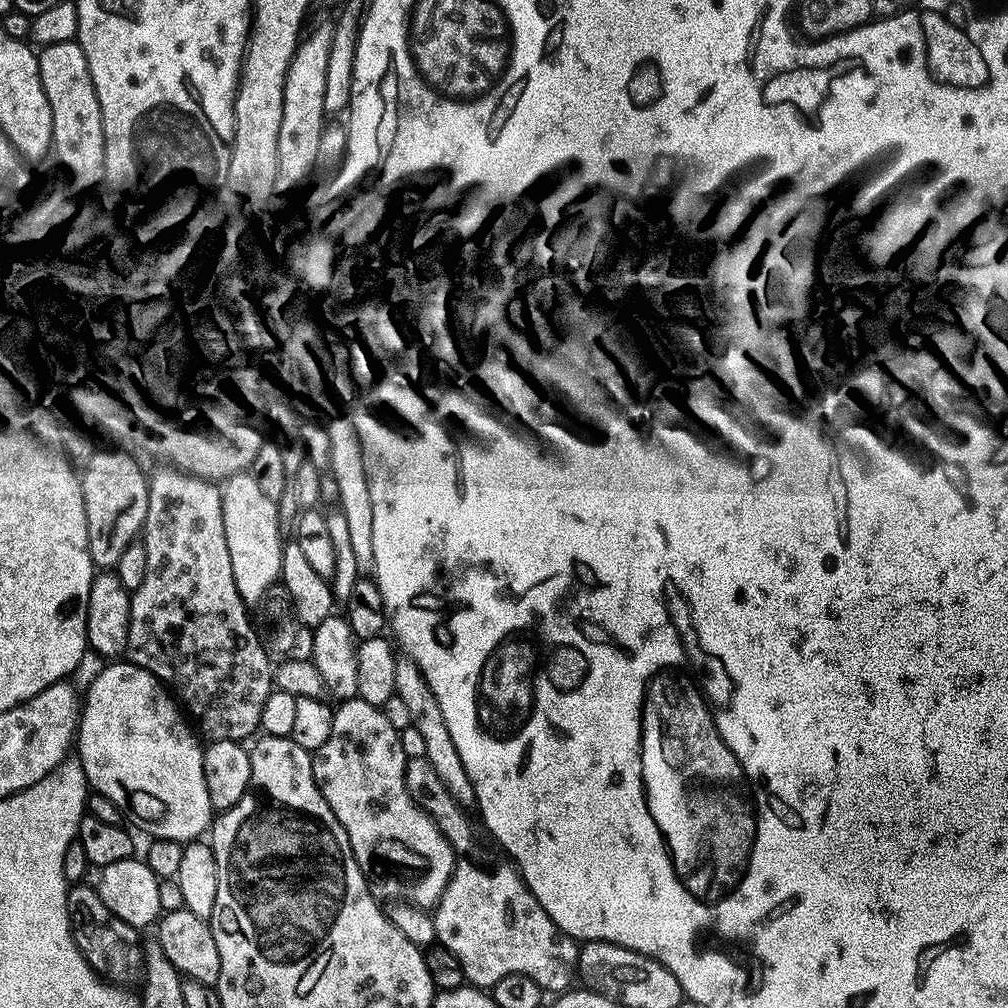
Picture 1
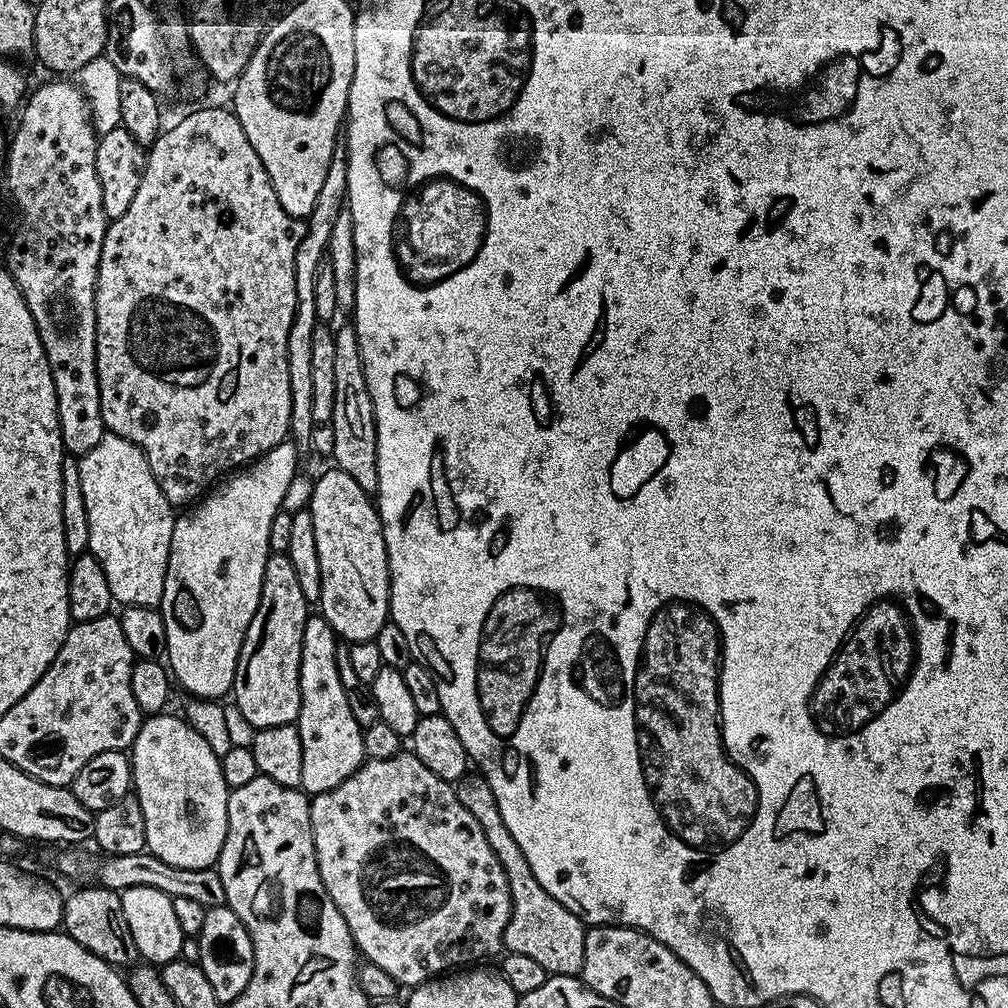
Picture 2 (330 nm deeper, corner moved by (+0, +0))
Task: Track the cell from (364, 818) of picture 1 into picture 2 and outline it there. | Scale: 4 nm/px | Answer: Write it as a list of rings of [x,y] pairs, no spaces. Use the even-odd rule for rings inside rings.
[[[401,751],[400,755],[394,758],[365,759],[358,771],[346,778],[346,782],[334,786],[334,790],[315,793],[310,800],[310,826],[322,886],[326,886],[326,894],[330,894],[342,918],[346,918],[346,926],[350,930],[352,941],[356,943],[359,955],[367,963],[384,970],[398,985],[408,990],[417,988],[427,980],[439,977],[445,970],[456,970],[473,962],[487,961],[484,960],[487,956],[492,956],[504,948],[504,931],[512,913],[506,870],[502,870],[498,854],[490,850],[490,842],[486,842],[486,834],[482,834],[482,826],[478,826],[474,814],[470,814],[470,810],[466,810],[466,806],[458,802],[455,787],[449,781],[438,778],[438,774],[426,770],[426,766],[422,766],[422,762],[412,755],[411,751]]]

